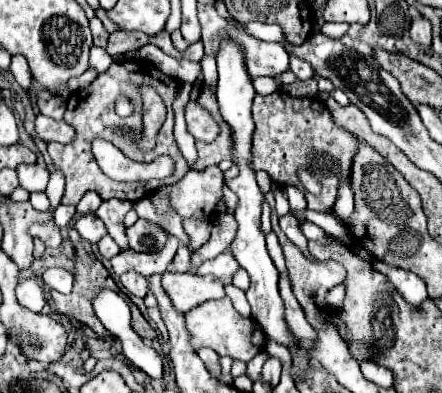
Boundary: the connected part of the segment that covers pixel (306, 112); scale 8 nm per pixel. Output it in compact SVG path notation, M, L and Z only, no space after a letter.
M273 92L269 96L255 94L253 100L253 146L251 146L251 168L265 170L275 184L295 186L305 190L295 174L299 166L309 166L323 182L323 190L319 196L305 192L307 208L327 212L335 204L337 184L343 176L349 174L353 156L357 152L355 140L343 128L333 124L329 110L321 100L315 98L293 98L287 92Z

